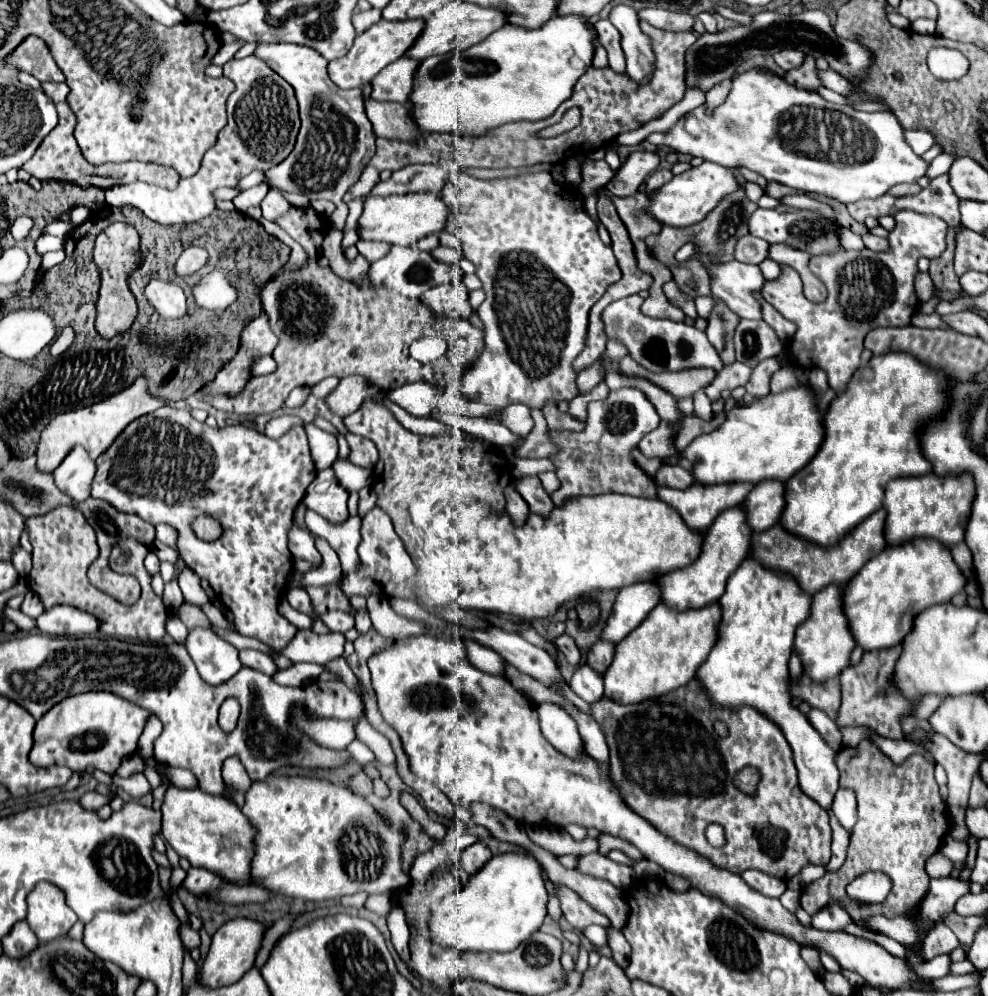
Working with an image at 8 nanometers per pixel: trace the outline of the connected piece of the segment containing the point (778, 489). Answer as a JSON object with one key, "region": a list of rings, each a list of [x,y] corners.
{"region":[[[764,480],[764,484],[754,486],[744,502],[748,524],[754,532],[764,532],[778,524],[784,510],[784,494],[786,484],[782,480]]]}

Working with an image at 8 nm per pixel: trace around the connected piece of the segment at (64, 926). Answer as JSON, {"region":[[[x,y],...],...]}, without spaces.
{"region":[[[36,884],[26,898],[28,916],[26,922],[30,924],[32,932],[38,936],[40,942],[56,940],[74,926],[78,916],[64,904],[64,894],[52,884]]]}

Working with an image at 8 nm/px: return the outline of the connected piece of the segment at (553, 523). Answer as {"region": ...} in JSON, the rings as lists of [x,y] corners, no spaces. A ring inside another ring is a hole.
{"region":[[[580,496],[568,500],[562,508],[554,508],[548,520],[540,516],[528,518],[524,528],[512,528],[508,516],[488,512],[474,498],[448,504],[432,522],[422,528],[418,544],[418,572],[416,584],[424,586],[422,604],[456,604],[480,612],[506,612],[522,616],[524,620],[548,618],[564,602],[588,596],[594,590],[618,590],[622,586],[644,582],[674,568],[692,564],[704,544],[704,534],[690,530],[678,510],[658,498],[632,498],[632,496]]]}

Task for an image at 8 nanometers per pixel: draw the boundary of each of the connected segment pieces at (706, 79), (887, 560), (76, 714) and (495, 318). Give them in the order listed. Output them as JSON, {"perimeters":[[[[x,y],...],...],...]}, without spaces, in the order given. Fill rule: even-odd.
{"perimeters":[[[[766,10],[756,14],[750,26],[736,26],[716,34],[702,34],[698,42],[686,52],[686,84],[700,86],[704,92],[708,92],[718,82],[732,80],[740,72],[740,64],[746,58],[764,54],[772,56],[784,48],[798,48],[806,54],[812,54],[814,58],[826,56],[832,70],[852,80],[862,78],[866,74],[866,68],[872,64],[872,54],[862,44],[858,44],[856,40],[852,42],[838,38],[834,34],[828,16],[822,10],[804,10],[796,16],[784,16]]],[[[910,540],[902,546],[886,546],[846,584],[844,612],[858,646],[882,650],[900,644],[912,630],[914,618],[932,604],[948,602],[966,586],[966,578],[954,562],[950,548],[938,540]]],[[[84,692],[80,696],[70,696],[52,706],[36,722],[30,762],[36,766],[68,766],[74,772],[92,766],[114,776],[122,758],[136,752],[138,738],[150,716],[152,712],[112,692]]],[[[454,172],[452,180],[454,180],[456,190],[458,190],[458,208],[456,208],[458,212],[448,220],[446,230],[450,230],[462,242],[462,252],[476,266],[476,276],[482,280],[484,292],[486,292],[486,300],[476,310],[480,320],[486,326],[486,330],[484,330],[484,352],[472,364],[472,368],[462,376],[462,382],[460,382],[462,394],[468,400],[476,400],[476,402],[484,402],[484,404],[492,404],[492,406],[524,404],[528,408],[544,408],[546,402],[554,402],[554,404],[558,404],[562,400],[570,402],[572,398],[576,398],[580,394],[580,390],[576,386],[576,374],[578,372],[572,368],[572,362],[584,350],[586,336],[588,336],[590,308],[596,304],[596,300],[600,300],[600,296],[606,292],[606,288],[610,284],[620,280],[620,268],[618,268],[616,256],[612,254],[612,248],[600,240],[594,220],[586,214],[584,196],[578,192],[580,188],[566,184],[566,182],[564,184],[556,182],[550,172],[530,172],[530,174],[520,174],[520,176],[496,178],[496,180],[478,180],[466,172]]]]}

